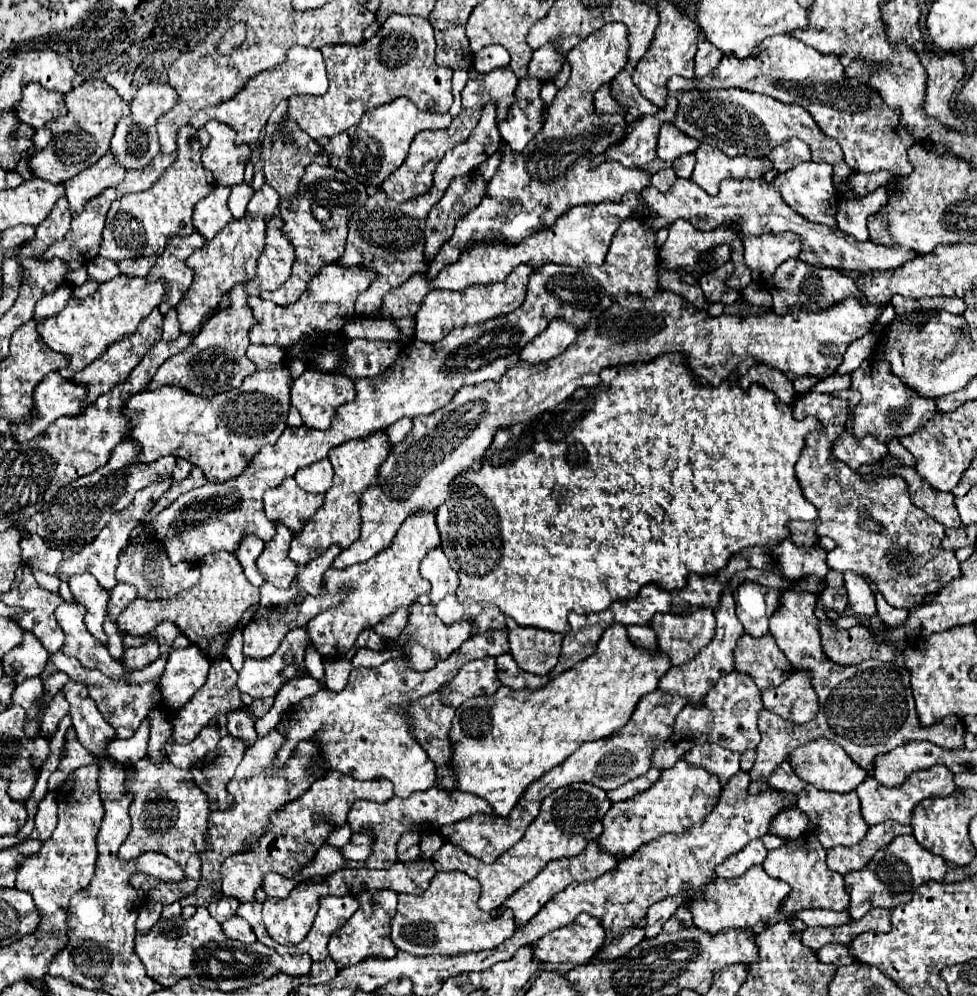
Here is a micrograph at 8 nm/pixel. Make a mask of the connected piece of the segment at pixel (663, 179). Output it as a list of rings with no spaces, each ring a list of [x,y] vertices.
[[[672,167],[662,169],[662,171],[656,171],[656,173],[652,175],[652,185],[654,185],[658,191],[668,191],[674,181],[676,181],[676,173],[672,171]]]

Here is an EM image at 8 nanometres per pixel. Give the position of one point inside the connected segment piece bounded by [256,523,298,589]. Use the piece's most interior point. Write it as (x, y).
(273, 563)

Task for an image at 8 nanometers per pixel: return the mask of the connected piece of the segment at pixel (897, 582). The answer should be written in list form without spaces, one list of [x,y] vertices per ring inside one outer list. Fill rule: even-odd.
[[[804,393],[796,397],[792,413],[796,419],[814,415],[824,425],[822,433],[812,433],[810,439],[806,439],[804,453],[796,463],[796,475],[806,499],[820,511],[816,533],[836,543],[834,551],[828,553],[830,569],[840,573],[856,571],[876,585],[892,607],[904,609],[916,607],[916,597],[938,591],[940,579],[954,579],[960,575],[960,563],[954,553],[940,547],[942,537],[938,537],[938,529],[942,529],[942,525],[910,501],[908,485],[902,477],[860,475],[832,455],[832,443],[844,433],[850,419],[850,405],[846,399],[838,399],[830,393]],[[864,511],[880,523],[880,531],[864,531],[860,527],[860,513]]]

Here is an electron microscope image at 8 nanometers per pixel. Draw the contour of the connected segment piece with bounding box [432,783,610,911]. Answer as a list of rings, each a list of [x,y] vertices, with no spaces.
[[[576,783],[564,789],[556,789],[552,795],[548,795],[542,801],[540,813],[532,821],[532,825],[526,829],[526,835],[514,847],[510,847],[504,855],[500,855],[496,863],[486,865],[484,861],[470,857],[460,847],[454,847],[448,841],[434,853],[432,863],[436,871],[464,871],[472,877],[478,877],[482,885],[478,907],[482,911],[498,909],[518,887],[532,881],[532,877],[540,873],[540,869],[544,869],[546,863],[560,859],[560,857],[574,857],[580,851],[584,851],[588,841],[598,839],[602,831],[602,819],[608,813],[608,803],[610,799],[606,791],[594,785]]]

